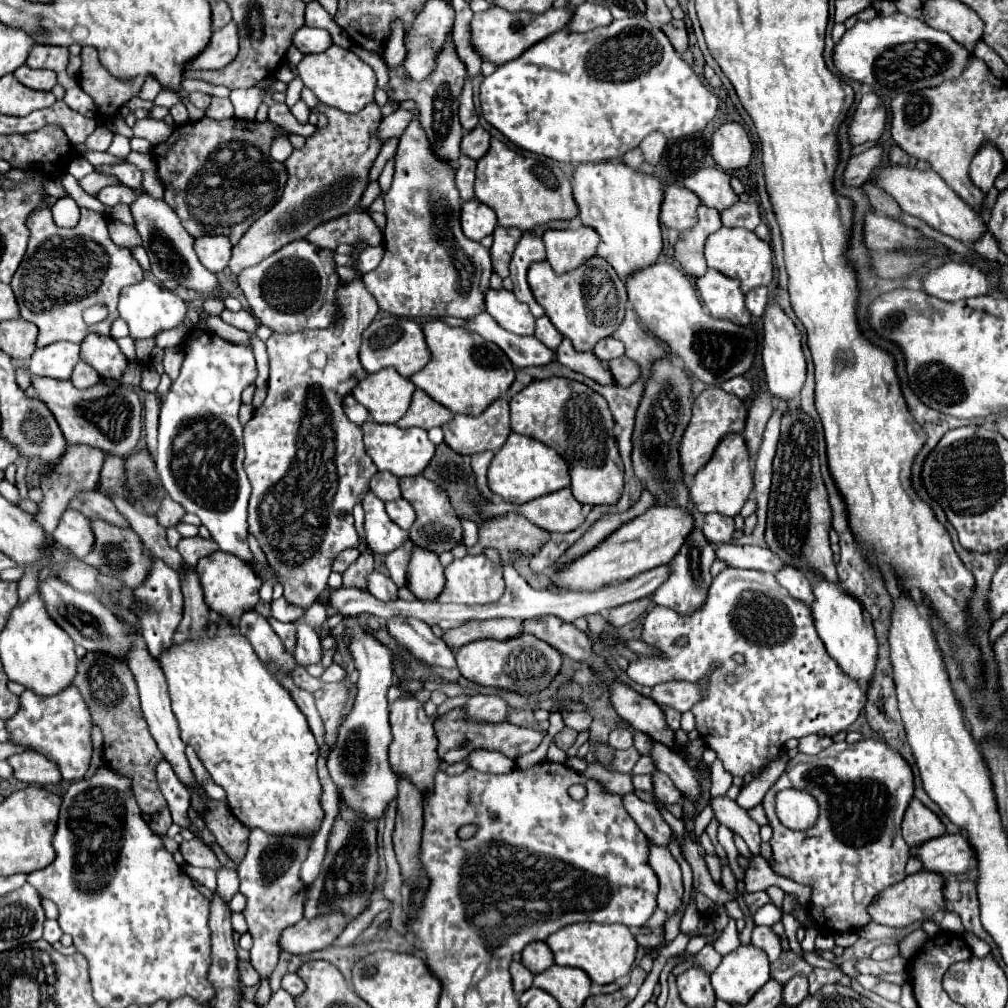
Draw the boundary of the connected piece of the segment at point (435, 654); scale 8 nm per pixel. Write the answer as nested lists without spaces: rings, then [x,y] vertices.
[[[391,617],[387,621],[389,635],[397,641],[399,647],[409,651],[413,657],[433,667],[455,669],[453,651],[433,635],[431,627],[415,617]]]

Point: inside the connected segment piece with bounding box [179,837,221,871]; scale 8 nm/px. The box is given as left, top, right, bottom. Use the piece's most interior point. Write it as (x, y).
(196, 852)

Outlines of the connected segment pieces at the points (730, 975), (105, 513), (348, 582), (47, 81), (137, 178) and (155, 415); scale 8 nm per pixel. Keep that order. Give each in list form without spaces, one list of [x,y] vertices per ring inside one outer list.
[[[739,945],[711,973],[715,997],[731,1005],[747,1005],[769,979],[767,955],[753,945]]]
[[[95,489],[93,491],[85,491],[81,493],[81,497],[73,499],[69,503],[71,509],[83,513],[85,517],[91,517],[91,519],[103,519],[111,525],[117,525],[121,529],[131,529],[129,521],[115,509],[113,501],[101,493],[97,493]]]
[[[369,551],[361,553],[359,559],[343,573],[343,587],[367,589],[367,577],[373,573],[373,555]]]
[[[23,65],[13,75],[29,89],[39,89],[39,91],[51,91],[51,87],[57,83],[57,75],[51,69],[31,69]]]
[[[119,163],[119,165],[99,165],[95,167],[97,173],[101,175],[113,175],[119,177],[127,187],[141,187],[143,183],[143,173],[131,163]]]
[[[155,391],[147,392],[144,402],[144,433],[146,445],[155,459],[157,454],[158,421],[161,404]]]

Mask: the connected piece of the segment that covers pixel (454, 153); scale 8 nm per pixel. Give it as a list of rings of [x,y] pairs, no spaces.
[[[453,37],[445,39],[445,45],[437,55],[437,67],[425,81],[421,81],[421,83],[409,81],[405,77],[405,67],[403,65],[399,65],[395,69],[387,69],[387,73],[389,73],[389,99],[395,99],[395,101],[413,99],[417,103],[419,111],[421,111],[419,121],[421,121],[423,131],[427,133],[431,151],[435,153],[437,159],[441,159],[449,165],[455,165],[457,157],[461,155],[459,143],[461,143],[461,137],[463,137],[463,127],[459,123],[457,109],[459,109],[459,93],[463,89],[467,69],[465,69],[465,63],[461,61],[461,57],[455,51]]]

